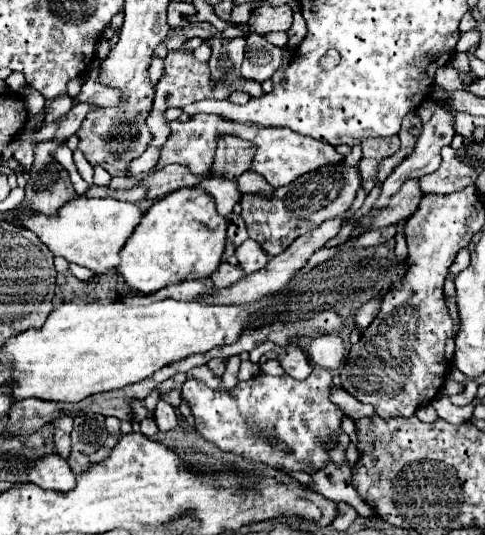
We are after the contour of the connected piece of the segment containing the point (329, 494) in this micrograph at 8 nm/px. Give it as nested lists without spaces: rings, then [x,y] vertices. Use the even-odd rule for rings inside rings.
[[[332,461],[328,463],[326,469],[320,469],[320,471],[314,471],[312,473],[312,487],[314,491],[318,491],[320,495],[324,495],[326,499],[332,499],[332,501],[344,501],[344,503],[350,503],[358,515],[374,515],[374,511],[370,509],[370,505],[366,505],[356,489],[348,483],[352,471],[348,467],[348,463],[344,463],[342,467],[336,467]]]

